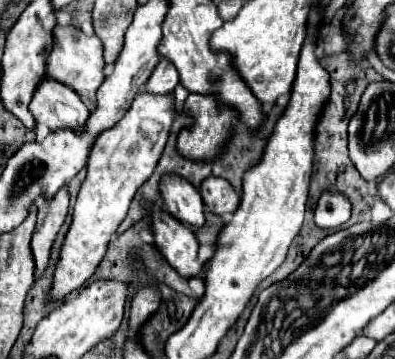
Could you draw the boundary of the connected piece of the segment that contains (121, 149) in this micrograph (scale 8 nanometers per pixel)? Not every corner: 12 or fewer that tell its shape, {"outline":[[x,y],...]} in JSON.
{"outline":[[141,90],[97,136],[49,294],[79,290],[177,110]]}

